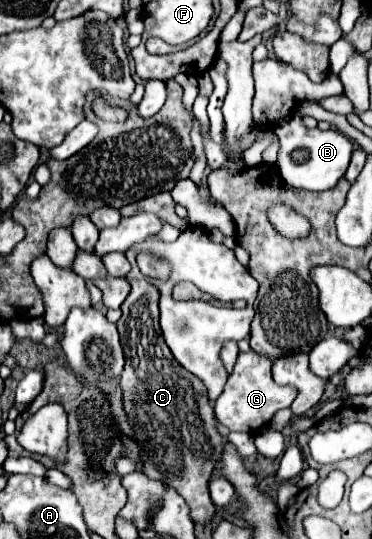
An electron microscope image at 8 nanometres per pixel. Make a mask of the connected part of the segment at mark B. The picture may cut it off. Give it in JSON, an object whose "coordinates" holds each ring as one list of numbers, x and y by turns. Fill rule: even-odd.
{"coordinates":[[300,114,286,116,286,120,278,122,274,130,280,138,276,170,288,186,302,188,302,190,312,190,312,192,322,192,322,190,334,188,336,182,344,176,344,172,350,164,350,154,352,154,352,142,344,134,340,134,336,130,326,130,324,132,324,130,318,130,318,128,306,128,302,124],[296,150,306,152,306,160,298,162,294,158]]}

